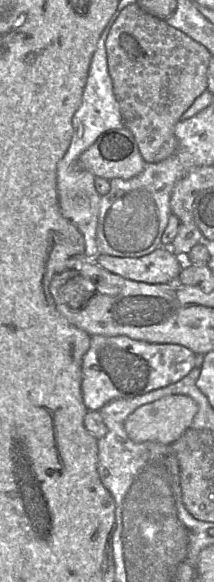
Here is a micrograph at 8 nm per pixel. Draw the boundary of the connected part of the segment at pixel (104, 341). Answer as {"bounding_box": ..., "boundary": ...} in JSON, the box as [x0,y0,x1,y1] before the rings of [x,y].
{"bounding_box":[82,336,196,411],"boundary":[[[91,336],[89,350],[82,362],[82,396],[88,410],[99,411],[106,404],[119,399],[132,399],[150,391],[164,388],[184,378],[194,367],[196,354],[178,344],[157,344],[135,340],[127,336]]]}

